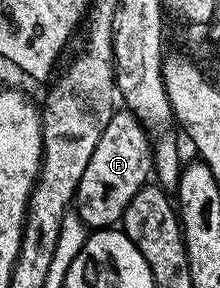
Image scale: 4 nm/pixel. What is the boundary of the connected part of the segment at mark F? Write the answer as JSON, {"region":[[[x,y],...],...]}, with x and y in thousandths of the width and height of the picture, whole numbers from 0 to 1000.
{"region":[[[532,382],[409,545],[409,573],[391,573],[373,601],[373,628],[355,628],[341,743],[405,795],[491,795],[541,778],[564,757],[573,712],[591,712],[609,670],[677,632],[695,594],[691,500],[673,493],[673,465],[595,385]]]}

